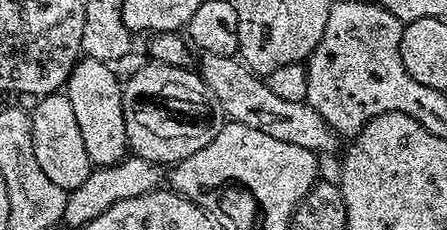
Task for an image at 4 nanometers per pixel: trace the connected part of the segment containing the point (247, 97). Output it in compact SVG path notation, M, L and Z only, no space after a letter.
M209 52L203 53L199 60L199 74L206 82L206 86L214 90L214 98L218 98L224 115L229 121L242 126L254 126L254 130L262 130L262 134L270 134L270 138L278 138L281 142L302 146L317 154L337 151L337 133L333 132L326 118L318 114L318 110L314 110L306 102L290 102L287 98L274 94L274 90L270 90L267 79L250 71L243 60L236 56Z

